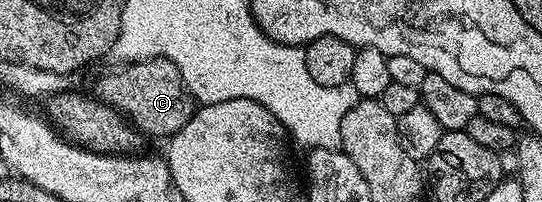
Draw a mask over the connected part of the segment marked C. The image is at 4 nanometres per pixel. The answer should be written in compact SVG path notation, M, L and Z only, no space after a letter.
M140 58L128 61L124 66L127 66L124 70L119 70L116 74L107 74L96 84L94 93L98 100L126 119L140 135L152 134L155 138L166 139L176 134L191 118L193 102L188 95L187 87L183 84L183 77L175 69L175 65L168 58Z

